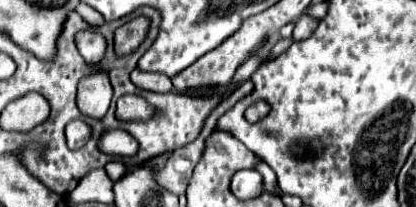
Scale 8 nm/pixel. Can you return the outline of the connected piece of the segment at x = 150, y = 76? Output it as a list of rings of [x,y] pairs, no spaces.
[[[135,68],[131,72],[131,82],[141,88],[141,90],[149,90],[149,92],[159,92],[159,94],[165,94],[169,90],[173,90],[173,84],[171,84],[171,78],[167,78],[165,74],[159,74],[159,72],[143,72],[139,68]]]

